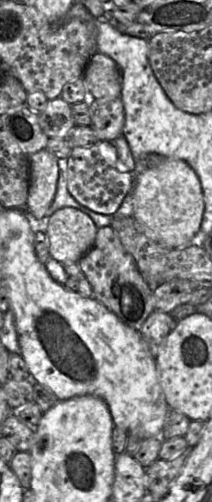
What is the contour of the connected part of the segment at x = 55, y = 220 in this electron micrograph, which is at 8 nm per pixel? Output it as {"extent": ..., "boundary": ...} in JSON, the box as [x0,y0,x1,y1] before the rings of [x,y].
{"extent":[45,207,97,264],"boundary":[[[70,207],[57,210],[45,229],[50,257],[61,264],[77,264],[94,245],[97,230],[83,212]]]}

